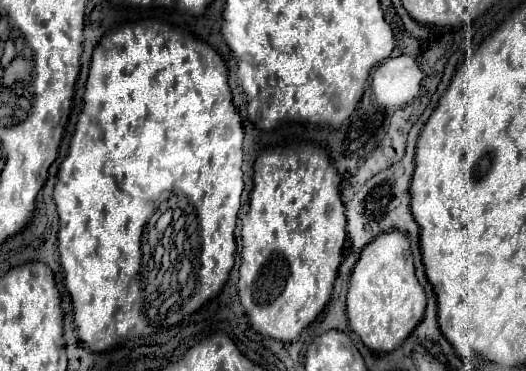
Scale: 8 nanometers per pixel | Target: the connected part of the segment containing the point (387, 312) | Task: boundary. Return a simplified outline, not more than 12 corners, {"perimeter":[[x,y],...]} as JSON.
{"perimeter":[[377,235],[355,263],[347,323],[375,353],[419,325],[409,239]]}

